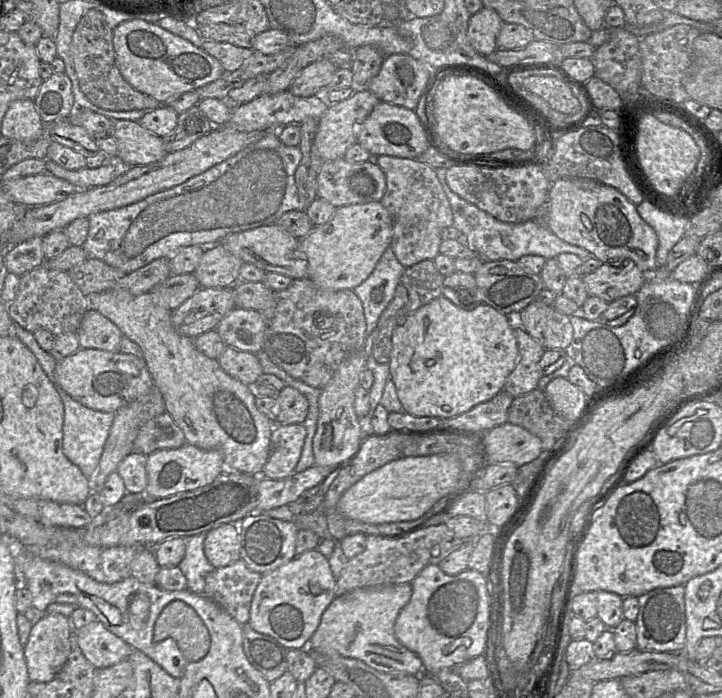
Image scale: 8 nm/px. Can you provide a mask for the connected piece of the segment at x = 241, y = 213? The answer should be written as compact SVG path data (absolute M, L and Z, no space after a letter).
M277 131L268 132L234 156L180 185L122 208L90 215L88 235L82 248L88 258L101 260L130 274L158 258L171 258L185 247L199 245L207 248L220 243L229 234L275 224L284 213L301 210L295 183L295 172L301 159L299 146L285 146L278 139Z

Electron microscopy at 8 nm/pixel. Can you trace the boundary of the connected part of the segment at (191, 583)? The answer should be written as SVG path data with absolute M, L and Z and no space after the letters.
M206 533L183 537L186 539L186 551L178 565L187 579L187 589L196 594L203 594L206 576L215 569L204 553L205 537Z

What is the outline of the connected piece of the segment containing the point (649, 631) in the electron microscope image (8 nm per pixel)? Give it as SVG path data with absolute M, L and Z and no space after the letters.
M685 586L657 588L638 597L639 613L635 621L637 647L645 651L680 651L685 647Z

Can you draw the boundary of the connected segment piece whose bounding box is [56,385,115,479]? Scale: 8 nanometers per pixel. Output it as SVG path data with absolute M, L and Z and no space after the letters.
M57 385L56 387L64 406L62 438L63 454L71 463L81 470L85 477L89 479L96 473L105 442L114 421L115 413L101 412L87 408L74 400L60 387Z

